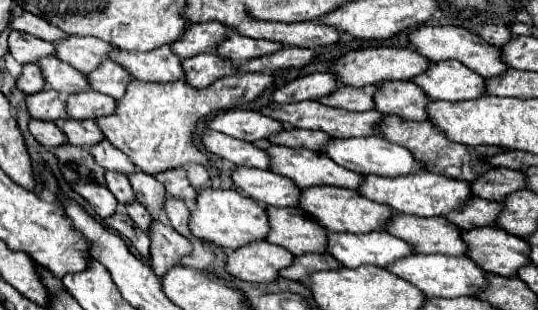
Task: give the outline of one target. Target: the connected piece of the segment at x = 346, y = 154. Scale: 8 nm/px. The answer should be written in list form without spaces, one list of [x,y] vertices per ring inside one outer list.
[[[365,136],[365,138],[331,138],[325,144],[325,156],[329,156],[335,164],[359,172],[359,174],[379,174],[379,176],[405,176],[411,172],[423,170],[419,162],[411,156],[409,150],[399,144],[391,144],[381,136]]]

